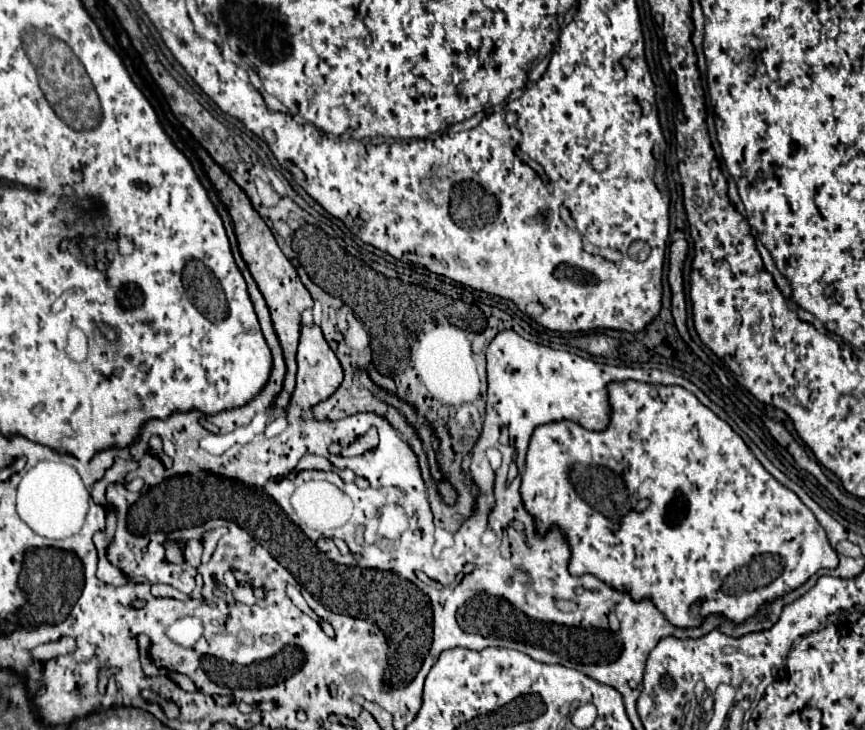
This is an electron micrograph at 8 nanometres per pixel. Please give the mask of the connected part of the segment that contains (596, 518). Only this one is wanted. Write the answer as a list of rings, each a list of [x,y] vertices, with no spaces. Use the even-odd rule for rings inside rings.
[[[638,381],[612,383],[612,385],[608,385],[608,389],[610,389],[610,405],[612,405],[612,419],[610,419],[608,429],[606,431],[588,431],[572,421],[558,421],[558,423],[538,427],[532,433],[530,449],[526,455],[526,471],[522,475],[520,493],[524,499],[526,511],[530,515],[534,515],[534,519],[536,519],[538,531],[546,533],[550,527],[564,529],[570,549],[572,549],[572,561],[570,561],[572,575],[592,573],[606,585],[610,585],[610,587],[614,585],[614,589],[626,589],[636,601],[642,597],[652,599],[672,625],[694,627],[694,625],[700,625],[708,613],[720,613],[720,615],[726,615],[734,623],[742,623],[748,617],[756,615],[756,611],[760,609],[760,605],[764,601],[774,601],[776,597],[782,597],[788,591],[800,587],[804,581],[808,581],[810,575],[814,575],[822,567],[834,569],[838,565],[838,555],[832,549],[832,545],[826,537],[826,531],[820,527],[814,513],[810,513],[800,503],[796,493],[792,493],[790,489],[780,485],[762,467],[762,463],[752,455],[752,451],[746,447],[746,443],[740,439],[740,435],[736,435],[726,421],[722,421],[708,407],[704,407],[696,399],[696,395],[692,395],[684,387],[648,385],[648,383],[638,383]],[[622,479],[624,479],[624,493],[626,493],[626,499],[630,505],[622,505]],[[764,553],[778,555],[780,565],[778,567],[754,567],[754,557],[764,555]]]

